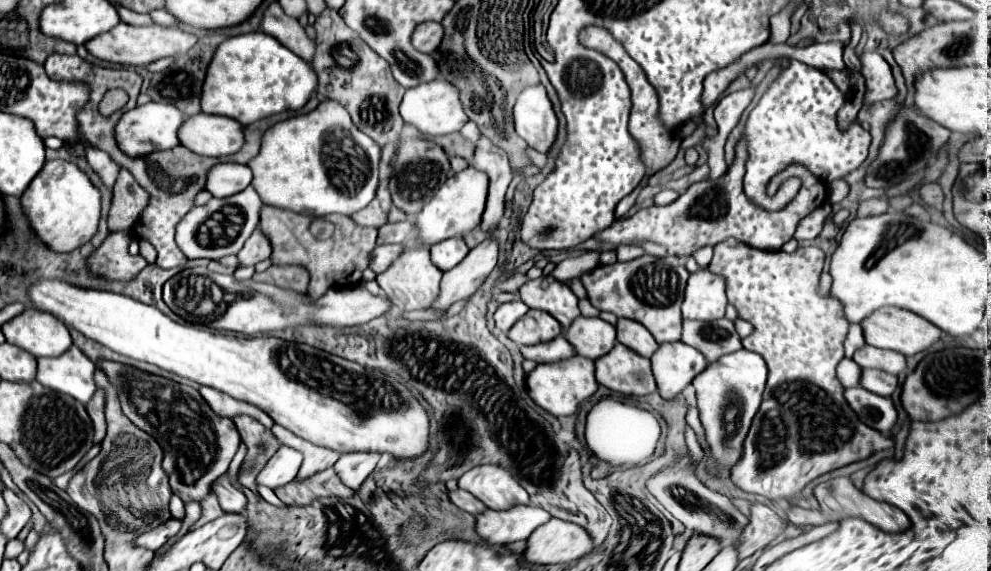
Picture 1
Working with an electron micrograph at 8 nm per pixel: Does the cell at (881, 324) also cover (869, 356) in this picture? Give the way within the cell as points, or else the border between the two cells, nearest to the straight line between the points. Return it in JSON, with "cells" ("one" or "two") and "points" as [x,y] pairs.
{"cells":"two","points":[[866,344],[881,349],[890,349],[893,351],[898,351],[899,353],[905,355],[906,358]]}

